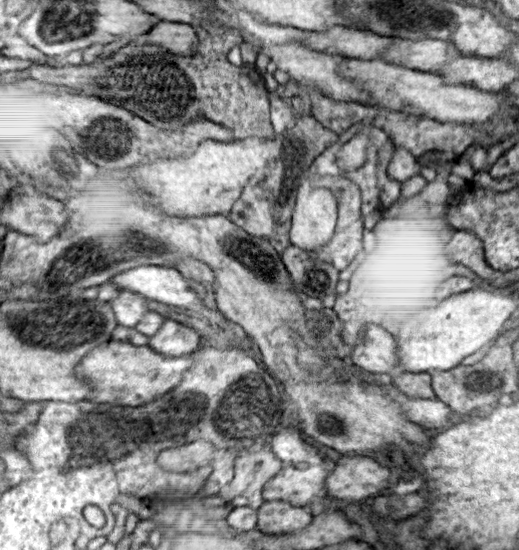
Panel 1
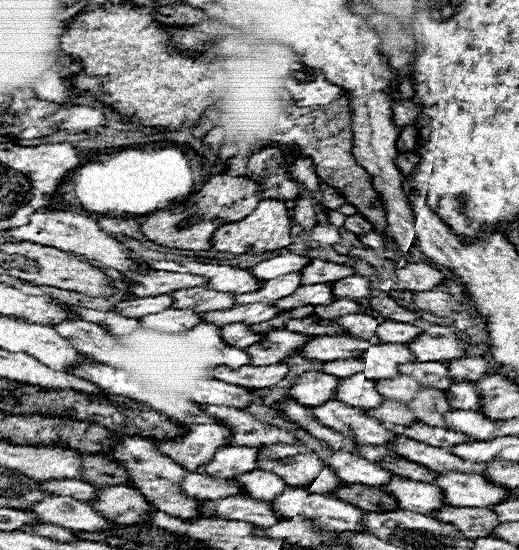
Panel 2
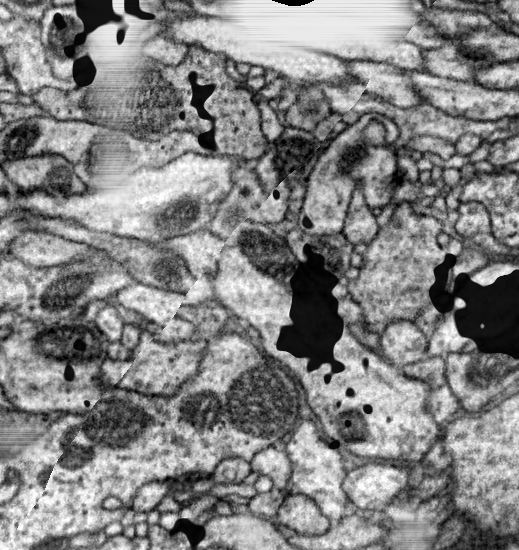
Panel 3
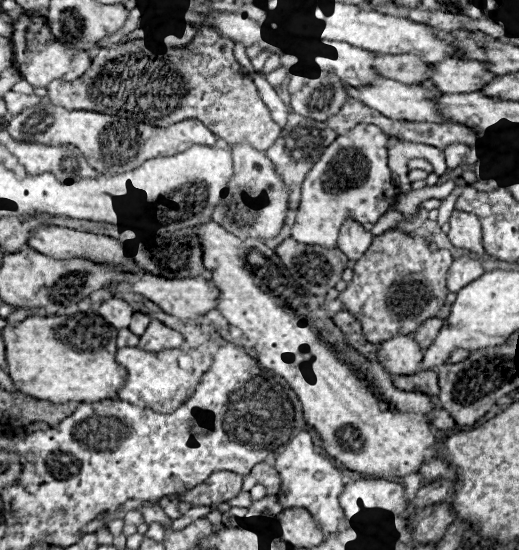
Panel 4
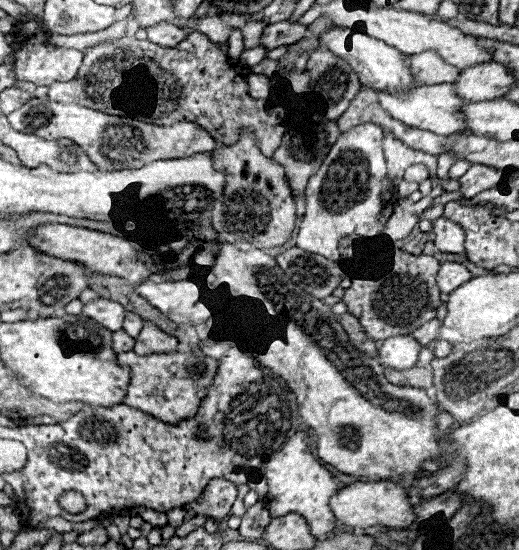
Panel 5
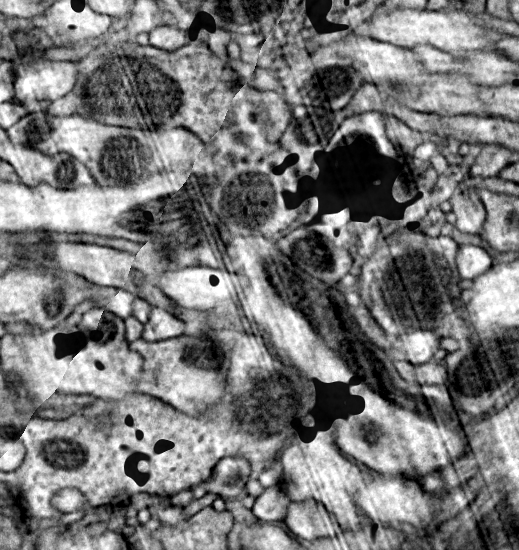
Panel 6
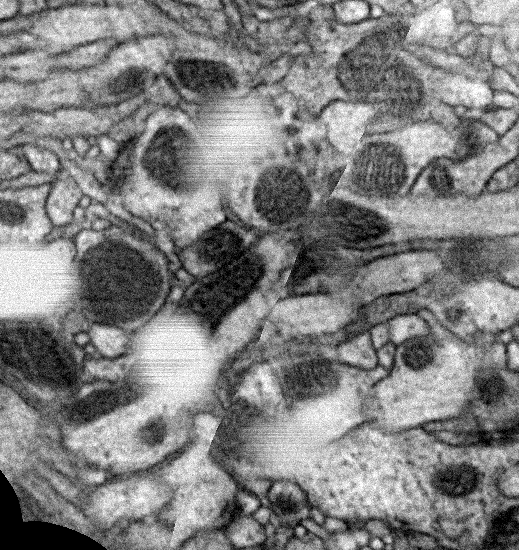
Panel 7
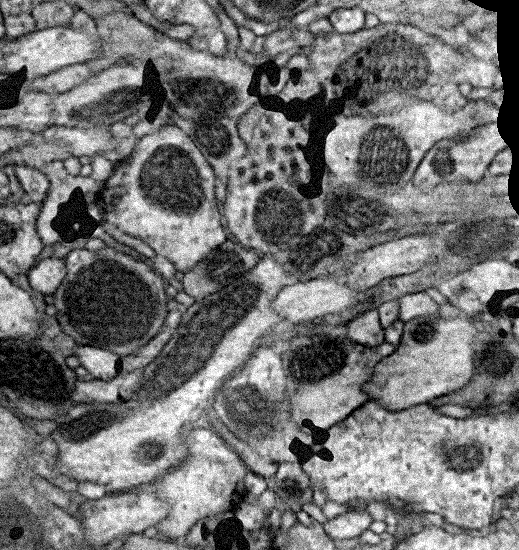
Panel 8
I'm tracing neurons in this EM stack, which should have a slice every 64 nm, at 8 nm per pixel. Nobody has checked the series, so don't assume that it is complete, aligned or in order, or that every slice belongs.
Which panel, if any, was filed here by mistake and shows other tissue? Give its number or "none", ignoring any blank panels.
2

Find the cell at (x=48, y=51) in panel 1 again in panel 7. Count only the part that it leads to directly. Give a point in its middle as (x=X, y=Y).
(x=439, y=21)

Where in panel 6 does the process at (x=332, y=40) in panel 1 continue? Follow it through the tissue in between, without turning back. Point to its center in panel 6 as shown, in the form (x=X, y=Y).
(x=436, y=61)

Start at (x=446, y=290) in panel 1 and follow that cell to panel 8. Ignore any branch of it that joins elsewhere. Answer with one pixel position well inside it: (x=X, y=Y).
(x=45, y=277)

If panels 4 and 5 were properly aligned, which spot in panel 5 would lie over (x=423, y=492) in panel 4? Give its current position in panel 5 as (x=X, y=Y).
(x=417, y=487)

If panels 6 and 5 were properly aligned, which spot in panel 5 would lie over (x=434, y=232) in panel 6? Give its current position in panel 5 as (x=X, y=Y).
(x=417, y=251)

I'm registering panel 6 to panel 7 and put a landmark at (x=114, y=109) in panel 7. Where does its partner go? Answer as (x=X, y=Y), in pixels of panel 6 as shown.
(x=416, y=115)

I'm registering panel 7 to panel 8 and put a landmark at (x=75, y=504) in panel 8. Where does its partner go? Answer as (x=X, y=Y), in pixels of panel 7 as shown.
(x=75, y=490)

